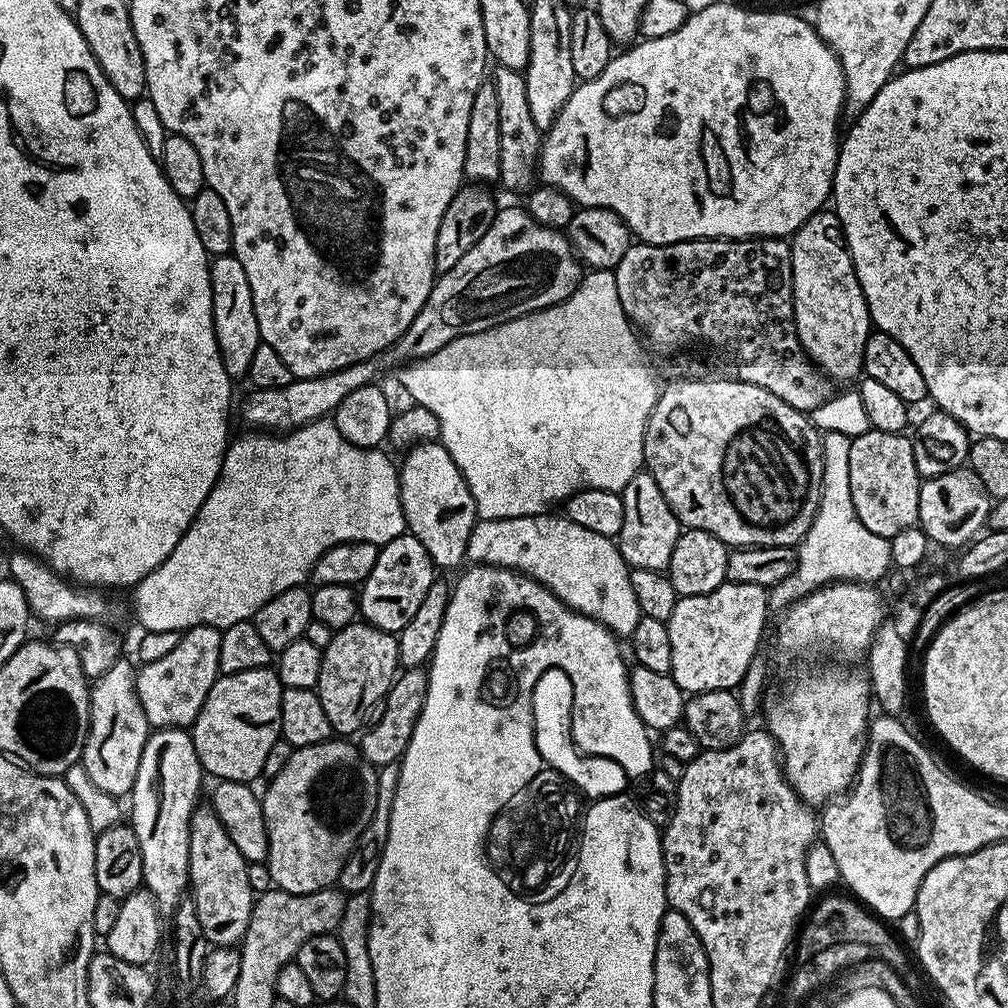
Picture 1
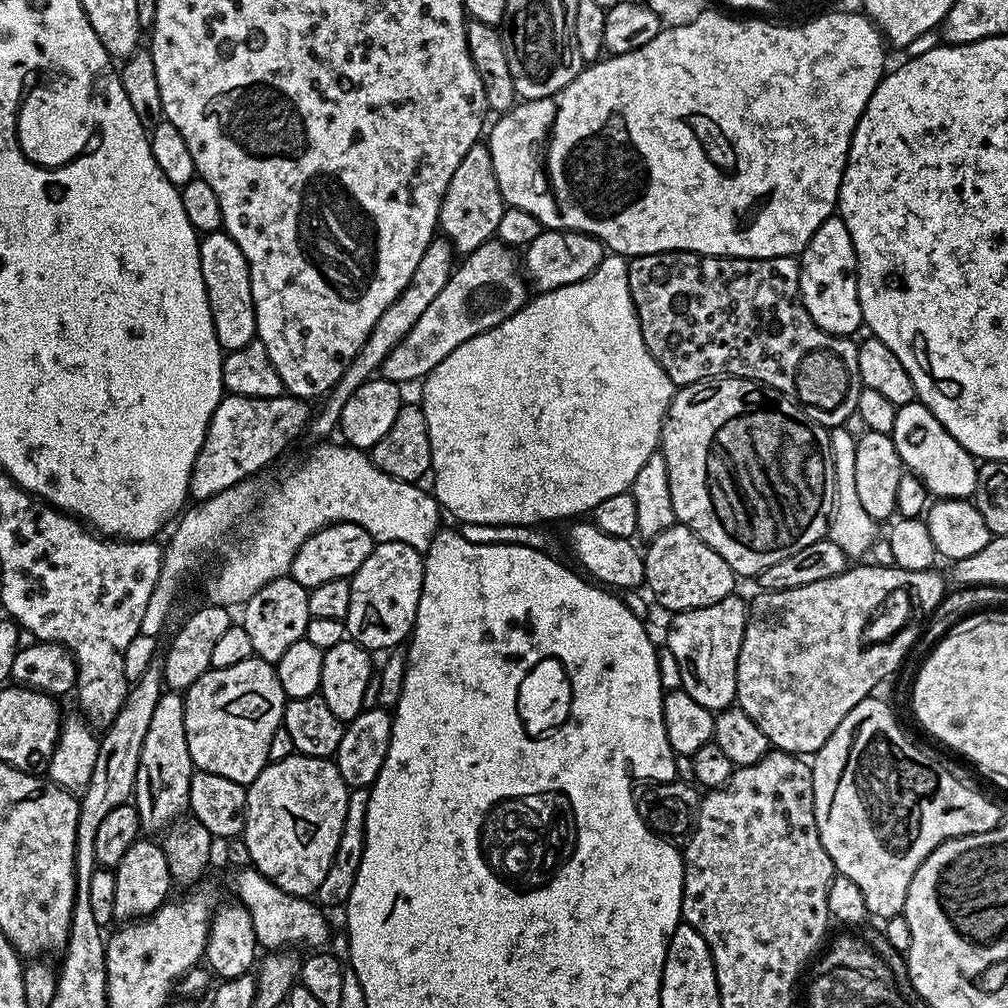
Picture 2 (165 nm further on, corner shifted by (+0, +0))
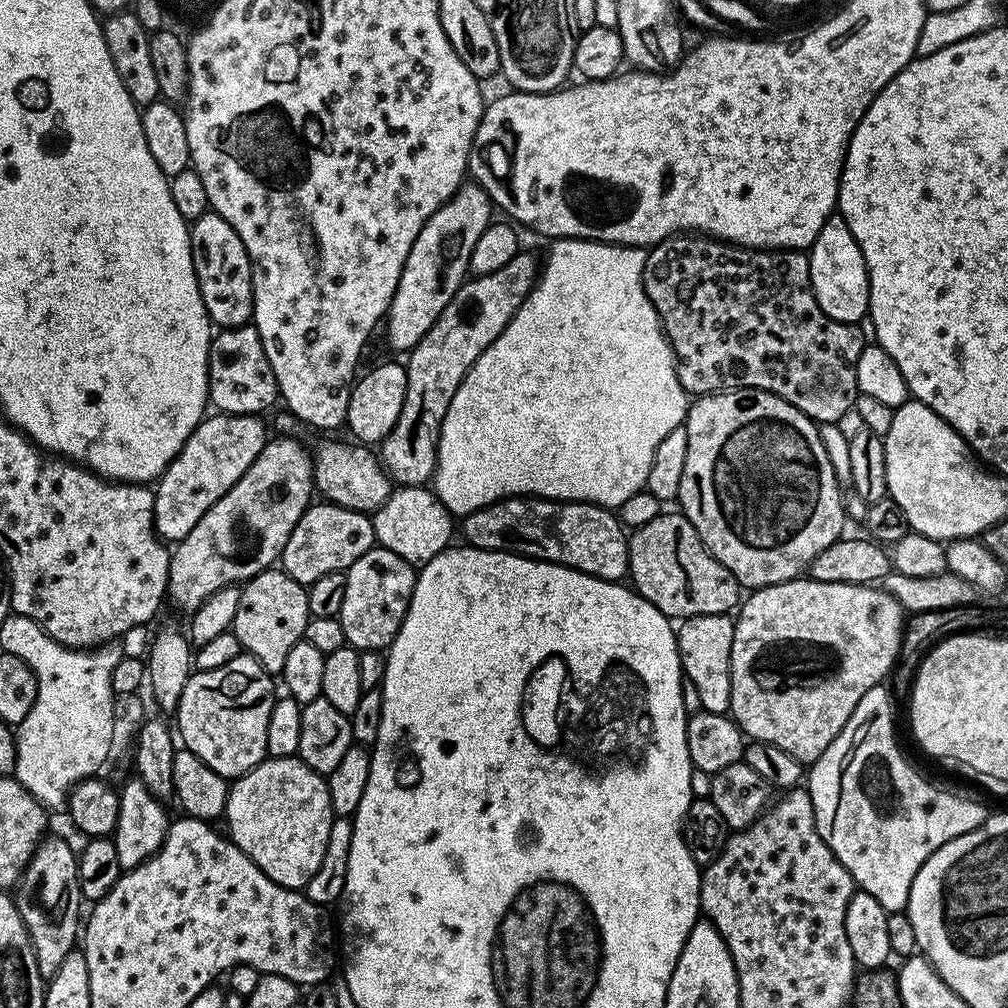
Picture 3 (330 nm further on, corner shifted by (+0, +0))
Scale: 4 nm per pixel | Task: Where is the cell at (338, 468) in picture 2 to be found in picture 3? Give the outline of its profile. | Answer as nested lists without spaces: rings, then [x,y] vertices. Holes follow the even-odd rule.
[[[424,486],[397,487],[390,494],[390,498],[386,498],[384,505],[372,516],[372,525],[376,531],[376,544],[398,554],[398,558],[402,558],[407,564],[413,566],[429,564],[439,552],[444,551],[453,543],[452,523],[454,523],[454,517],[446,505],[436,497],[435,491]]]

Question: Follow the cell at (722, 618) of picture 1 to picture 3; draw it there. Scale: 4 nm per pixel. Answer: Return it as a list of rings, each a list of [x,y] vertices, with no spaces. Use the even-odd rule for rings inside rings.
[[[706,614],[690,616],[679,625],[676,645],[680,651],[680,667],[685,677],[694,682],[705,712],[727,713],[732,706],[730,650],[734,642],[734,620],[731,615]]]

